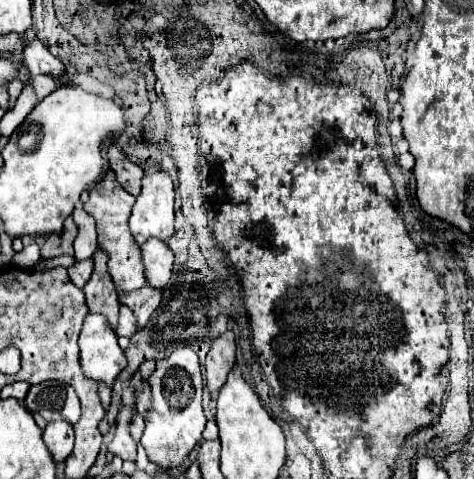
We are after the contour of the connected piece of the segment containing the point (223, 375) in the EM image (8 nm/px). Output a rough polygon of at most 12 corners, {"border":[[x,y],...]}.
{"border":[[235,335],[213,339],[205,359],[211,393],[219,391],[235,365]]}

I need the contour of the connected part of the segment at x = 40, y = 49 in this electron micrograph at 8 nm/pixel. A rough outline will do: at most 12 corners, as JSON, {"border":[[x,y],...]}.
{"border":[[25,41],[31,75],[63,75],[63,63],[39,41]]}

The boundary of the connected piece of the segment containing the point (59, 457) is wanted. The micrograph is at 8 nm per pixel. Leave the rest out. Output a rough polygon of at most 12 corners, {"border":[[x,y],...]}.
{"border":[[51,421],[43,431],[59,463],[73,451],[73,425]]}

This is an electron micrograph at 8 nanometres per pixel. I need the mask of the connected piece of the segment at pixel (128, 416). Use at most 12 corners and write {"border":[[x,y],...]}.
{"border":[[121,403],[109,451],[123,461],[135,461],[137,441],[129,427],[133,403]]}

